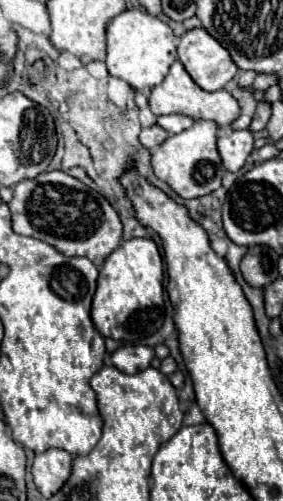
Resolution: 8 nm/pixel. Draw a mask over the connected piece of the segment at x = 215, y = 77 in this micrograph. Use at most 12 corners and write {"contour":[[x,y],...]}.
{"contour":[[201,26],[181,36],[177,56],[207,92],[239,70]]}

